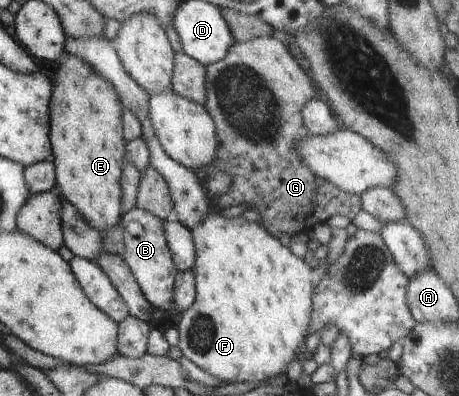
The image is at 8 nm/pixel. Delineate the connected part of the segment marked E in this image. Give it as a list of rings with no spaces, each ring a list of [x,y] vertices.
[[[64,54],[59,59],[56,81],[50,99],[50,143],[56,186],[64,201],[72,204],[94,229],[108,231],[119,225],[122,216],[121,173],[125,160],[122,110],[116,89],[78,55]]]

